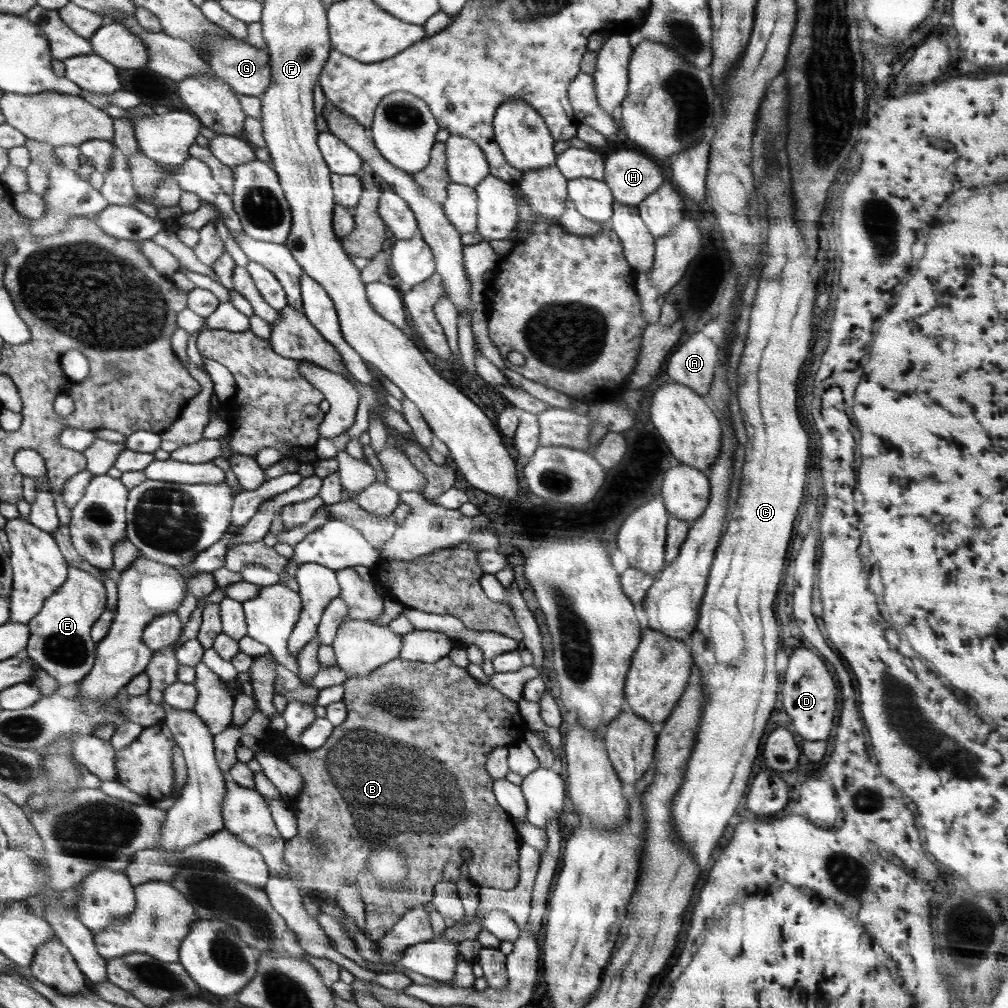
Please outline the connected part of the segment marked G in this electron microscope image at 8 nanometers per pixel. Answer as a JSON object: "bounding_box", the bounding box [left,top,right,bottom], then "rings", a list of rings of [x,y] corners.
{"bounding_box":[208,39,270,96],"rings":[[[220,39],[210,44],[210,62],[208,65],[218,78],[230,85],[236,94],[262,96],[270,85],[270,66],[267,50],[260,50],[246,44],[241,39]]]}

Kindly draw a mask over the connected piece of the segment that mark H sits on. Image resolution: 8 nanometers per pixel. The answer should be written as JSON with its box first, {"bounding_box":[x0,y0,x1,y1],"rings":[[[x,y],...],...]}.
{"bounding_box":[603,150,665,208],"rings":[[[611,150],[604,166],[603,181],[610,188],[614,200],[634,208],[652,192],[658,191],[665,180],[660,166],[634,150]]]}

